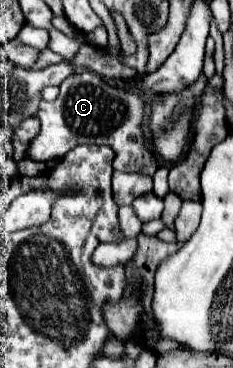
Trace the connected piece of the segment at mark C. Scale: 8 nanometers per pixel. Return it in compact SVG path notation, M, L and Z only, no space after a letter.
M89 70L75 72L73 76L65 78L65 82L61 84L61 94L53 102L41 100L37 112L37 118L41 120L41 132L31 142L29 158L47 162L53 158L63 158L77 144L107 144L117 154L115 170L153 176L153 172L157 170L157 160L145 146L143 110L145 102L137 92L117 88Z

